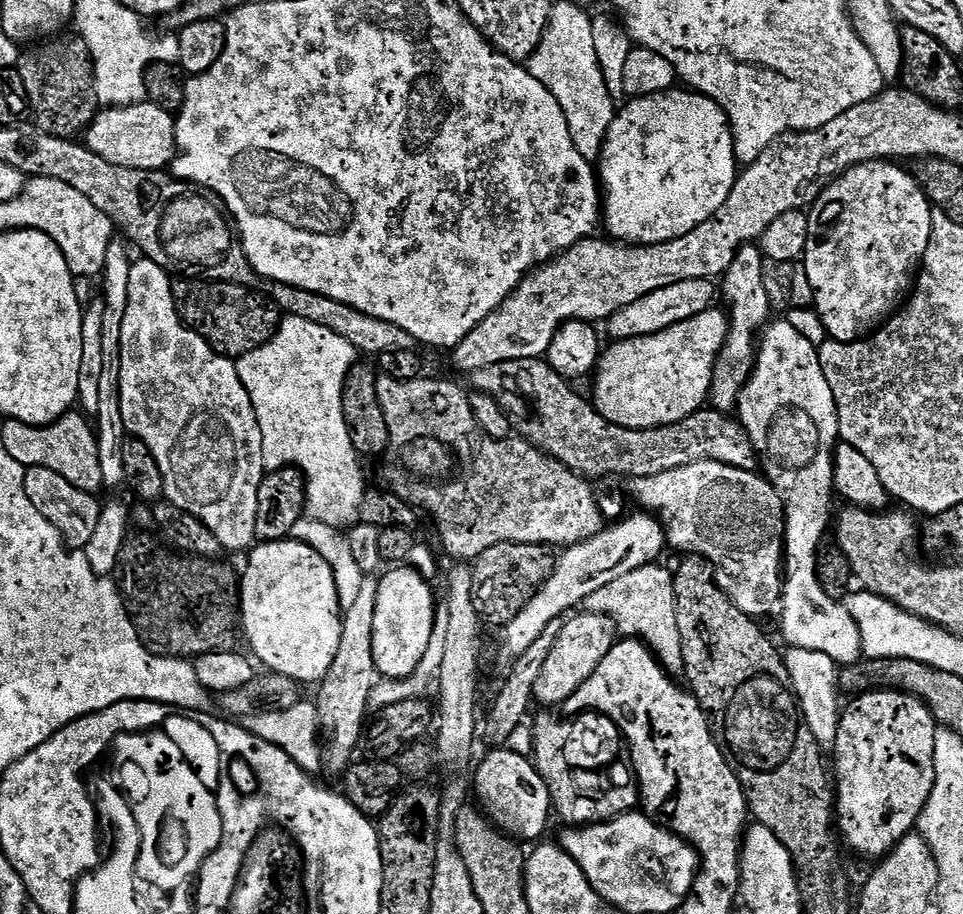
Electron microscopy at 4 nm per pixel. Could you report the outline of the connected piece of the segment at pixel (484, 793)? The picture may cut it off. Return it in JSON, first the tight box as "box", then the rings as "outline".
{"box":[474,746,553,841],"outline":[[[506,746],[497,747],[474,768],[474,796],[480,799],[479,807],[501,832],[517,841],[539,841],[548,828],[548,815],[553,815],[552,795],[540,771],[529,757],[514,754]]]}

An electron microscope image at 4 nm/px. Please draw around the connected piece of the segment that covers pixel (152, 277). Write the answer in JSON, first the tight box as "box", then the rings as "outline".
{"box":[120,258,266,553],"outline":[[[140,258],[130,270],[130,294],[120,343],[120,405],[125,433],[146,442],[162,470],[167,503],[200,520],[218,538],[221,549],[243,553],[256,540],[258,490],[266,469],[262,462],[262,430],[238,378],[235,363],[220,355],[209,341],[184,325],[172,293],[173,277],[153,260]]]}

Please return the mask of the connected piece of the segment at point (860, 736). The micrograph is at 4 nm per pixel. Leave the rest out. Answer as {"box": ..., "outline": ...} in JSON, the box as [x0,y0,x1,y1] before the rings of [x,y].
{"box":[834,690,937,858],"outline":[[[869,690],[843,709],[834,755],[834,816],[843,843],[860,856],[883,858],[898,841],[919,825],[926,802],[934,790],[934,742],[937,723],[917,696],[899,690]]]}

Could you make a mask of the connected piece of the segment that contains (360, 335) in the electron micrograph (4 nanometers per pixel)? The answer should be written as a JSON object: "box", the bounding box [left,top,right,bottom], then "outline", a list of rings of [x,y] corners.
{"box":[266,283,417,358],"outline":[[[269,283],[266,295],[281,313],[306,318],[306,322],[315,322],[318,326],[326,326],[326,330],[334,330],[341,338],[346,338],[357,353],[364,352],[368,358],[379,358],[386,350],[410,350],[417,347],[417,340],[406,330],[394,326],[394,322],[382,322],[382,318],[370,318],[370,314],[362,314],[362,310],[354,310],[354,306],[346,306],[342,302],[334,302],[334,298],[326,298],[322,294],[314,294],[310,290],[302,290],[285,284]]]}

